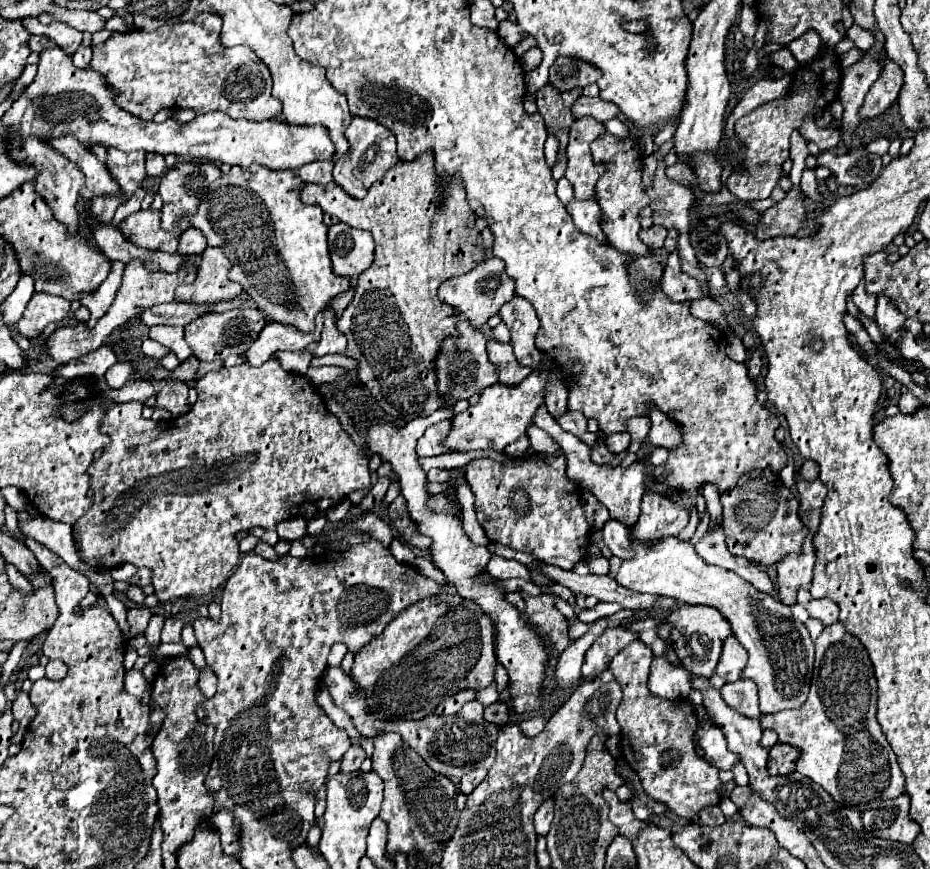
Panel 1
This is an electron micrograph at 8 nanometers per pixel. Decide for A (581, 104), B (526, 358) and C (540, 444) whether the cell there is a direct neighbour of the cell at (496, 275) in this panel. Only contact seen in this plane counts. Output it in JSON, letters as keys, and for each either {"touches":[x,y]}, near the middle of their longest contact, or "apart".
{"A":"apart","B":{"touches":[505,302]},"C":"apart"}

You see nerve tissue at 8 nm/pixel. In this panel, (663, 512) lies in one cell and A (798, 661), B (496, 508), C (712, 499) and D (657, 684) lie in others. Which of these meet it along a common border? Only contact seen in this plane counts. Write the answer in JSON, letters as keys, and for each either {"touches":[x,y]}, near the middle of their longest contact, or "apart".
{"A":{"touches":[650,541]},"B":"apart","C":"apart","D":"apart"}

